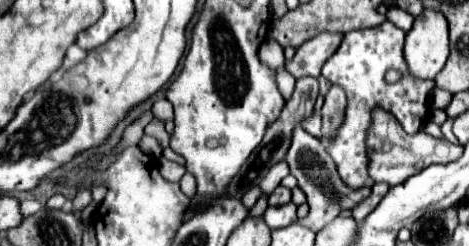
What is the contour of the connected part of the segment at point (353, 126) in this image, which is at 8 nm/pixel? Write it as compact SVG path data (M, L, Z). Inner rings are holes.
M388 20L374 28L346 32L342 36L338 50L328 58L328 62L322 68L322 76L328 78L332 84L344 88L344 92L348 96L346 118L326 148L338 166L340 178L346 184L350 184L350 188L362 188L362 186L372 188L374 186L374 180L368 176L366 136L368 136L368 128L372 124L370 122L372 110L376 106L394 114L394 118L398 118L398 122L402 124L402 128L408 134L416 134L424 126L424 122L428 122L428 118L426 118L426 116L430 116L428 96L430 96L430 90L434 88L434 80L416 80L408 72L408 66L406 66L404 54L402 54L404 38L406 38L406 32ZM390 68L396 68L402 72L400 82L388 84L384 80L384 74Z

